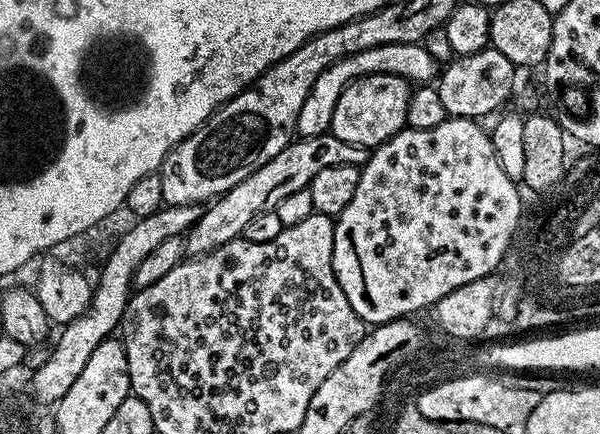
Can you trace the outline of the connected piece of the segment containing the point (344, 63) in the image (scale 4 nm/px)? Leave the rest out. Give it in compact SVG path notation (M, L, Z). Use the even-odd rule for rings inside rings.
M422 43L375 46L373 50L361 50L357 54L347 56L328 66L319 75L317 82L313 82L313 90L309 90L309 98L305 98L304 104L301 105L301 114L297 114L296 133L299 136L328 135L331 130L333 106L337 106L337 98L341 98L347 84L352 80L360 80L363 76L400 76L408 82L423 86L436 79L437 63Z

